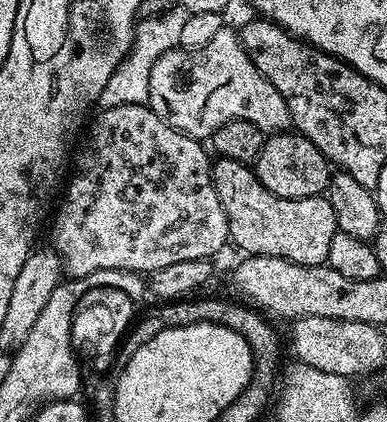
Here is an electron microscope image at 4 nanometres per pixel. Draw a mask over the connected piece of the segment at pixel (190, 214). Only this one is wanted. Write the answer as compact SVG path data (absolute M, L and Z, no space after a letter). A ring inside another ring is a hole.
M146 103L104 108L99 114L100 116L92 122L91 129L87 132L87 141L84 142L83 149L80 150L79 157L75 160L76 176L68 182L67 189L63 192L63 201L60 202L59 209L55 212L55 221L51 224L51 240L55 243L52 244L53 251L59 255L62 271L71 278L88 276L101 270L150 274L161 270L161 266L170 266L172 262L186 262L188 258L206 260L214 257L214 252L221 251L223 243L226 245L229 237L225 210L221 206L221 198L217 198L217 190L213 186L211 177L213 160L212 157L207 157L208 149L192 136L187 136L173 126L169 126Z

